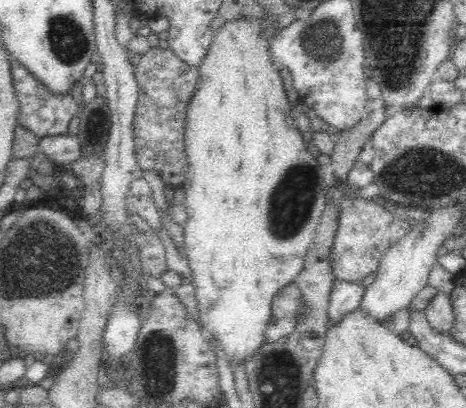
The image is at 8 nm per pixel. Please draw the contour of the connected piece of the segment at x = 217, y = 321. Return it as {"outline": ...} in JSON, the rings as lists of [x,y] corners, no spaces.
{"outline":[[[241,16],[239,19],[224,23],[218,34],[212,40],[208,48],[208,54],[204,56],[202,64],[198,66],[198,86],[192,94],[188,108],[186,108],[186,132],[185,151],[189,162],[188,172],[184,178],[181,188],[184,190],[185,208],[187,221],[183,226],[184,230],[184,251],[186,261],[192,271],[193,286],[198,310],[200,311],[200,323],[202,330],[209,337],[215,338],[231,367],[236,360],[248,360],[264,342],[264,328],[273,320],[272,300],[276,292],[290,285],[300,275],[305,264],[305,257],[311,248],[318,226],[318,220],[326,206],[327,184],[324,182],[316,157],[304,145],[302,133],[294,126],[296,112],[286,99],[282,77],[280,76],[281,66],[274,64],[269,56],[271,40],[261,32],[259,22],[254,18]]]}

